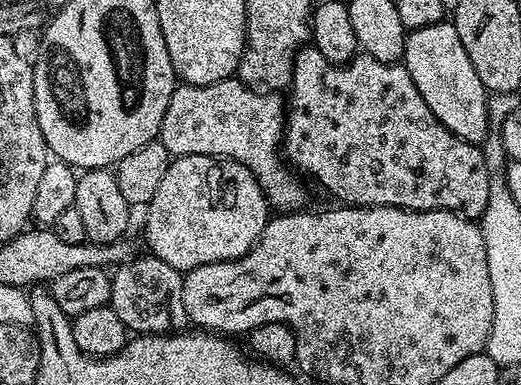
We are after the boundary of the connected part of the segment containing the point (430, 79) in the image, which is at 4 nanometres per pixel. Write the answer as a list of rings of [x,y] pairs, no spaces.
[[[449,20],[409,30],[402,61],[408,75],[412,75],[412,83],[416,83],[416,91],[420,91],[420,99],[428,103],[428,111],[432,111],[448,131],[471,143],[485,142],[486,128],[492,125],[488,91],[484,83],[480,83],[480,75],[476,67],[472,67],[472,59],[468,59],[468,51],[464,51],[464,43],[460,43],[460,35]]]

